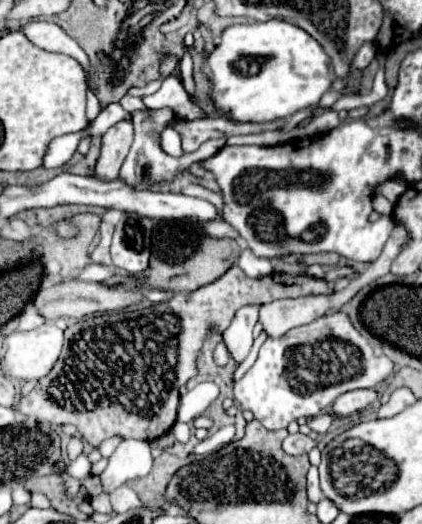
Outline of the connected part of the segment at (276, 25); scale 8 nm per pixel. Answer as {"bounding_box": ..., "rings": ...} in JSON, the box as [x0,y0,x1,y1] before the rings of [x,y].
{"bounding_box":[207,19,335,123],"rings":[[[281,19],[227,27],[223,31],[221,45],[217,45],[207,59],[207,69],[211,77],[209,81],[213,85],[217,111],[229,113],[231,119],[241,123],[267,123],[291,117],[293,113],[307,107],[317,107],[319,99],[331,89],[335,79],[333,63],[325,49],[301,27]]]}

